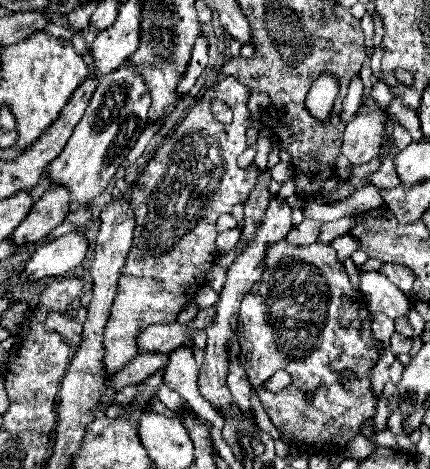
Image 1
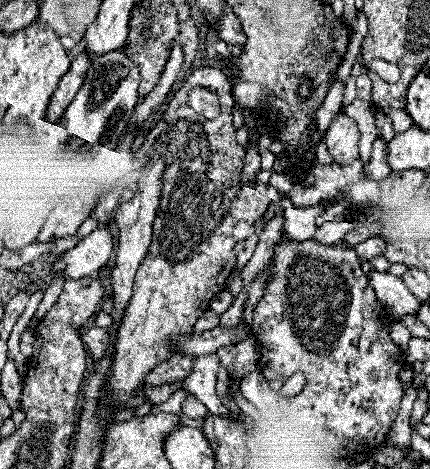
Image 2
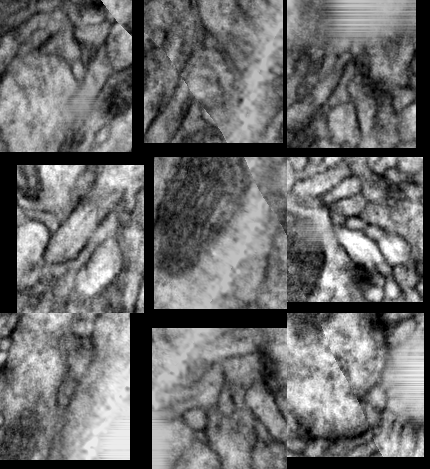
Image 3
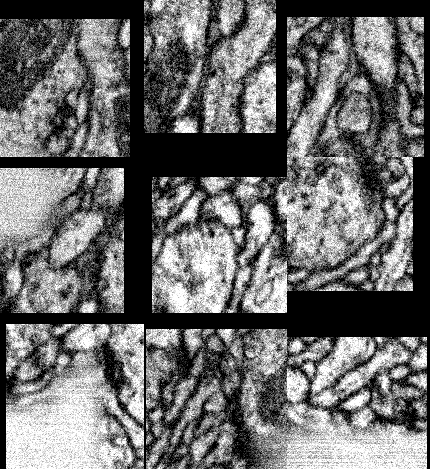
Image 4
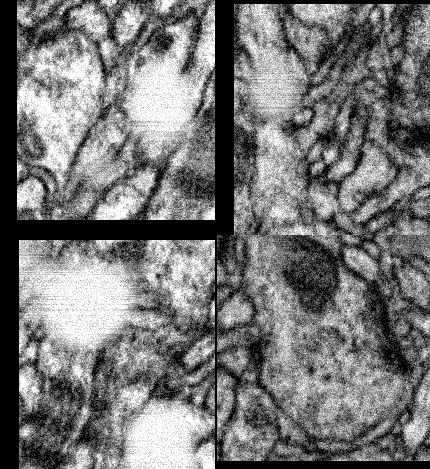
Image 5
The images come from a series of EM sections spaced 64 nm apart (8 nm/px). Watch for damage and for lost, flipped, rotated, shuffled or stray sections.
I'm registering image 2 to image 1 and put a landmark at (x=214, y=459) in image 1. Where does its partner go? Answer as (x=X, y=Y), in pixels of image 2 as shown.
(x=231, y=465)

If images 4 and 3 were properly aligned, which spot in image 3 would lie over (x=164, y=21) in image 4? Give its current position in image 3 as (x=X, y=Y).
(x=22, y=371)

